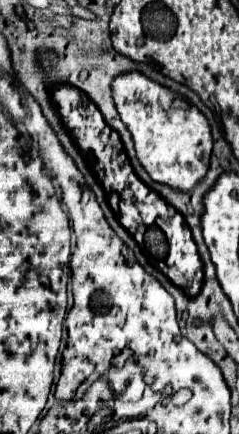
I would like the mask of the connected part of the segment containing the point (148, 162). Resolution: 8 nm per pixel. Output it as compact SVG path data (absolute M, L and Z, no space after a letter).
M140 72L120 74L112 82L112 94L116 110L132 134L136 158L150 178L182 192L194 188L210 168L212 134L204 114L194 106L176 108L172 92Z

